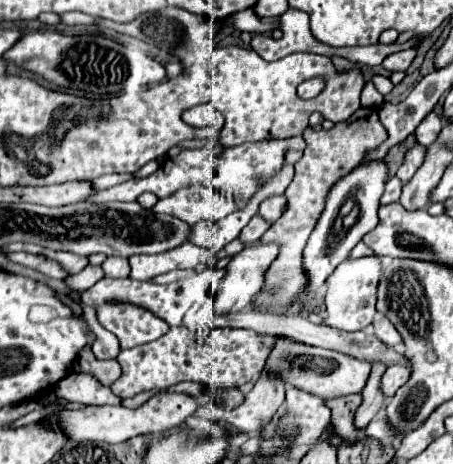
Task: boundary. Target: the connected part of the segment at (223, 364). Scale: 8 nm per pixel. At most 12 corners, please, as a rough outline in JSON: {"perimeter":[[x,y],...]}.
{"perimeter":[[182,327],[120,351],[120,399],[182,381],[242,387],[270,343],[222,327]]}

